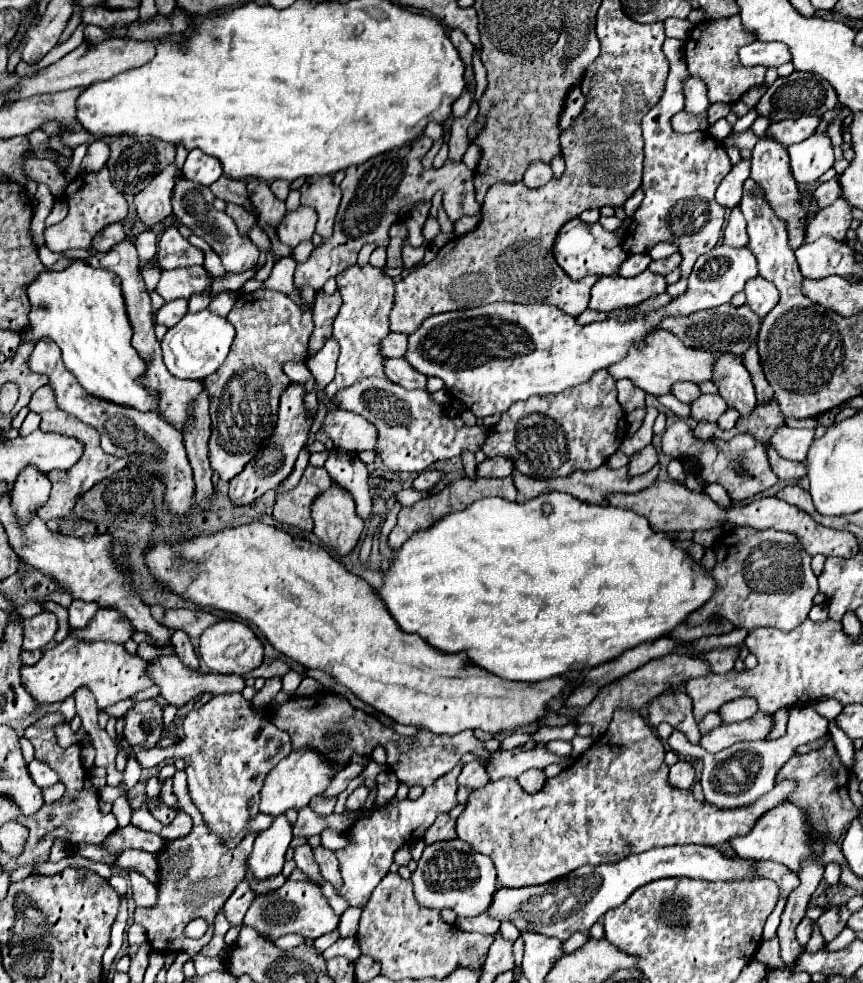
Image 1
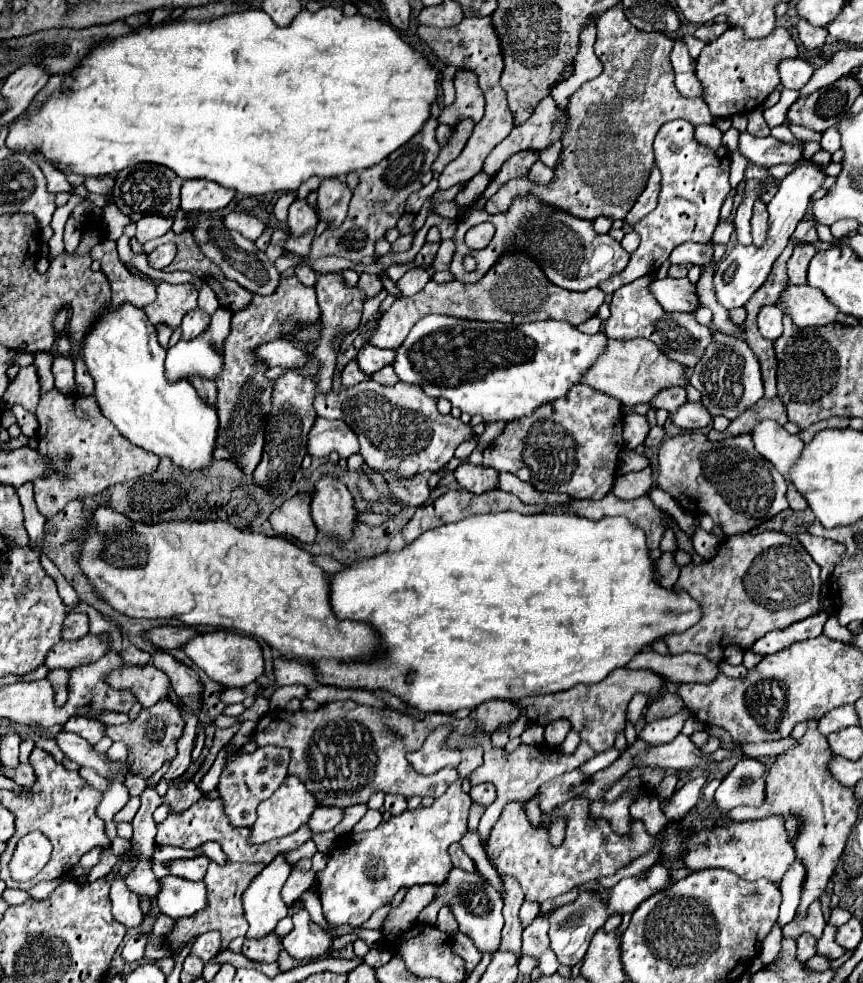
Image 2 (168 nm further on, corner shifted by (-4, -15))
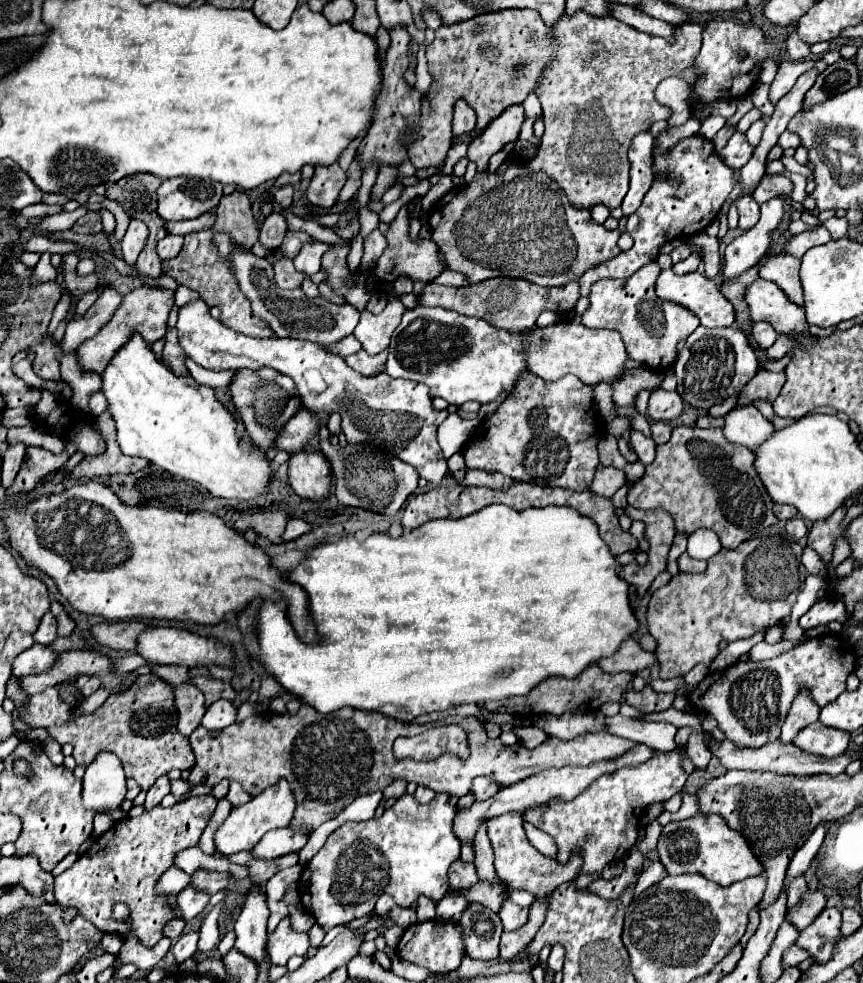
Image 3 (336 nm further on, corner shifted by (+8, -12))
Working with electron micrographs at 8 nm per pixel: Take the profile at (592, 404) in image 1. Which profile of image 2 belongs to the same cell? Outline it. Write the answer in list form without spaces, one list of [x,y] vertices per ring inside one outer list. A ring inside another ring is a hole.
[[[578,384],[568,396],[536,408],[532,416],[508,422],[504,432],[484,450],[484,466],[498,472],[512,472],[540,492],[568,492],[576,500],[600,500],[614,484],[618,456],[624,450],[622,416],[622,404],[618,400],[600,390],[588,388],[586,384]]]

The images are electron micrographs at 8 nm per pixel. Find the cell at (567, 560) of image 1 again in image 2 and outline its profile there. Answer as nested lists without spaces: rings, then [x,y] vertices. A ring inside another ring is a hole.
[[[506,510],[498,514],[482,514],[464,518],[456,524],[444,524],[440,528],[424,532],[420,538],[416,538],[412,544],[408,544],[398,554],[380,554],[370,560],[364,560],[360,564],[344,568],[340,574],[330,576],[330,602],[334,608],[336,618],[344,620],[364,620],[372,624],[382,638],[384,644],[384,658],[378,658],[374,662],[352,662],[352,664],[340,664],[336,660],[320,660],[316,664],[318,680],[326,686],[336,688],[384,688],[396,696],[400,696],[404,702],[416,706],[418,710],[430,710],[430,712],[454,712],[460,708],[476,708],[478,704],[494,698],[502,700],[520,700],[526,696],[538,696],[538,694],[554,694],[560,690],[568,690],[576,684],[596,684],[604,680],[614,668],[626,666],[636,654],[640,654],[644,648],[648,648],[652,642],[666,638],[668,634],[680,634],[686,632],[690,626],[694,626],[702,618],[702,608],[688,592],[664,588],[656,582],[656,568],[654,560],[650,558],[650,550],[646,546],[646,536],[642,528],[636,528],[630,520],[620,518],[602,518],[602,520],[588,520],[572,513],[569,510],[542,512],[523,516],[518,512]],[[414,670],[412,682],[406,682],[406,674]]]

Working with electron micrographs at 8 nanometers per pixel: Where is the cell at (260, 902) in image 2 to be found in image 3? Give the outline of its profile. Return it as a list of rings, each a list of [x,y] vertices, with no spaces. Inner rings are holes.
[[[254,885],[252,891],[246,895],[246,901],[242,905],[242,911],[234,923],[236,931],[236,945],[234,949],[244,953],[246,957],[252,957],[256,965],[260,965],[266,959],[266,941],[268,941],[268,905],[266,905],[266,893],[260,885]]]

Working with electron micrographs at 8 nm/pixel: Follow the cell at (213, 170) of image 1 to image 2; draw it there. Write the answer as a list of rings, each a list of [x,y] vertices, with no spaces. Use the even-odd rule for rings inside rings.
[[[184,180],[182,184],[182,210],[218,210],[228,206],[228,202],[236,196],[230,188],[220,184],[212,184],[212,180]]]

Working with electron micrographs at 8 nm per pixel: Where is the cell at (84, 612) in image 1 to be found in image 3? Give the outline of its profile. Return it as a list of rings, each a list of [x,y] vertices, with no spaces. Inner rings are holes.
[[[48,611],[48,613],[42,617],[42,621],[40,621],[40,625],[38,625],[36,633],[34,633],[34,641],[40,643],[40,645],[50,645],[54,639],[56,639],[56,619],[54,619],[54,615]]]

